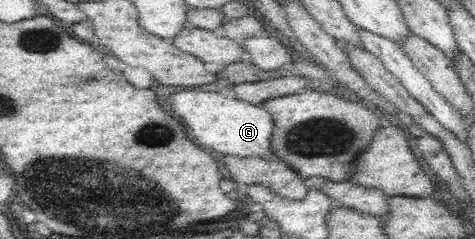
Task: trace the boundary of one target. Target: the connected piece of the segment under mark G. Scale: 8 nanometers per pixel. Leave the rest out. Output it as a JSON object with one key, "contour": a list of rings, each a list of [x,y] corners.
{"contour":[[[180,91],[172,97],[174,109],[184,117],[183,121],[192,127],[194,139],[198,139],[198,145],[213,152],[217,156],[236,155],[240,157],[258,156],[265,160],[275,159],[271,138],[276,126],[274,115],[269,113],[262,104],[248,103],[234,97],[231,93],[218,93],[218,91]]]}

